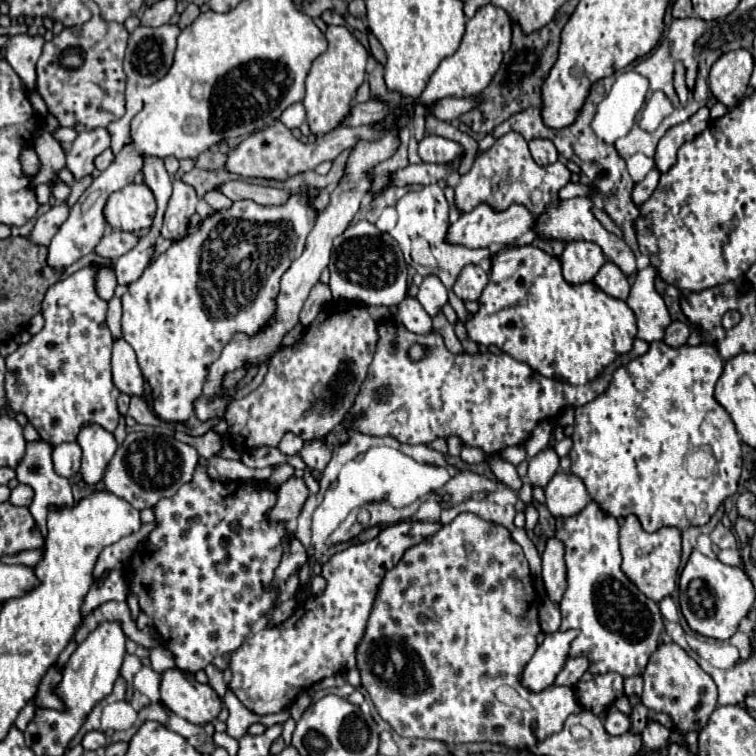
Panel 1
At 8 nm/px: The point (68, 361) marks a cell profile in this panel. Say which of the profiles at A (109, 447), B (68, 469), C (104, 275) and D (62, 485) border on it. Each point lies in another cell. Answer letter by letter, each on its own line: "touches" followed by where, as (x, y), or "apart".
A: touches (91, 425)
B: touches (65, 442)
C: touches (94, 286)
D: touches (46, 442)

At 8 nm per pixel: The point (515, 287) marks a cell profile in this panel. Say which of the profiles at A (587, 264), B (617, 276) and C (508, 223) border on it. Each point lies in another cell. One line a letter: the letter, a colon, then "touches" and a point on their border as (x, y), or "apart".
A: touches (566, 280)
B: touches (607, 293)
C: touches (506, 245)

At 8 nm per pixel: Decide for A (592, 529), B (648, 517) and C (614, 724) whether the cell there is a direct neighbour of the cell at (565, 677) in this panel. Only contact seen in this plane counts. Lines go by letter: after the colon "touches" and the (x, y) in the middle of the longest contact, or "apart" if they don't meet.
A: touches (583, 658)
B: apart
C: apart

